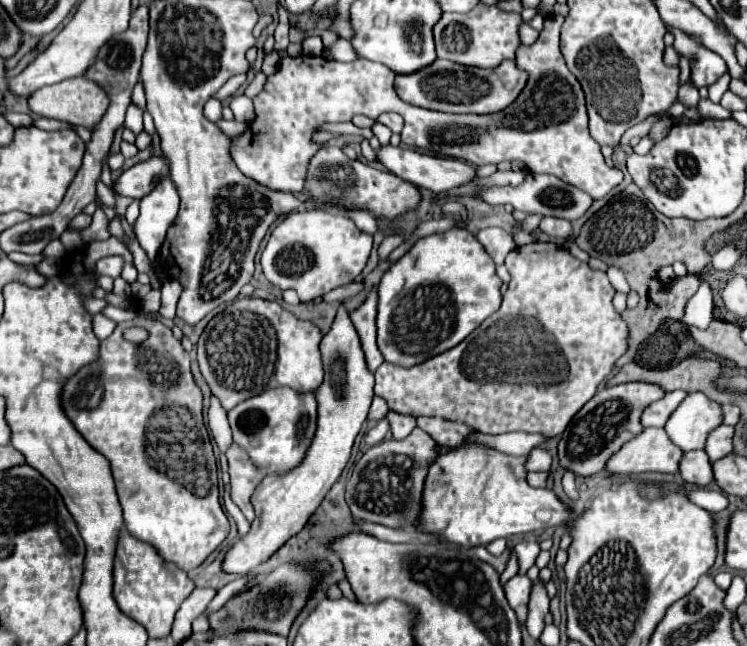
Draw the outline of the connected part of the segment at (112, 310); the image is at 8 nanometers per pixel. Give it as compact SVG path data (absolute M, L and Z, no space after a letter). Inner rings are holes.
M112 305L104 307L104 309L102 309L102 315L106 315L108 319L112 319L112 321L116 321L116 323L120 323L120 321L130 321L130 319L134 317L134 313L128 313L128 311L124 311L124 309L120 309L120 307L112 307Z

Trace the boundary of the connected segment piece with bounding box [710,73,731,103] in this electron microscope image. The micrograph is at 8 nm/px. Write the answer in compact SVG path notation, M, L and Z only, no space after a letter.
M726 73L721 76L713 85L710 85L710 101L712 103L720 103L720 97L724 94L724 91L728 89L731 76Z

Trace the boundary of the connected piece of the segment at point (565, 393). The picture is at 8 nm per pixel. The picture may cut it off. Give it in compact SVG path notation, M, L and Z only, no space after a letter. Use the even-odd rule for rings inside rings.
M554 243L516 247L508 253L504 265L512 279L500 309L458 347L410 369L400 369L390 363L382 363L376 369L374 395L382 397L390 411L410 417L462 421L474 431L490 435L526 431L554 437L560 435L582 405L594 397L596 387L614 369L614 361L626 351L628 337L626 323L612 307L614 287L606 273L592 271L588 263L578 261Z

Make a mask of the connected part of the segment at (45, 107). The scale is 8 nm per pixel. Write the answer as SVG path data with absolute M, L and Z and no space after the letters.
M74 77L74 79L66 79L62 83L50 85L50 87L42 87L28 97L28 109L34 115L48 117L48 119L58 119L58 121L64 121L72 125L84 125L91 130L101 120L106 107L108 107L106 93L102 91L102 87L88 81L86 77Z

